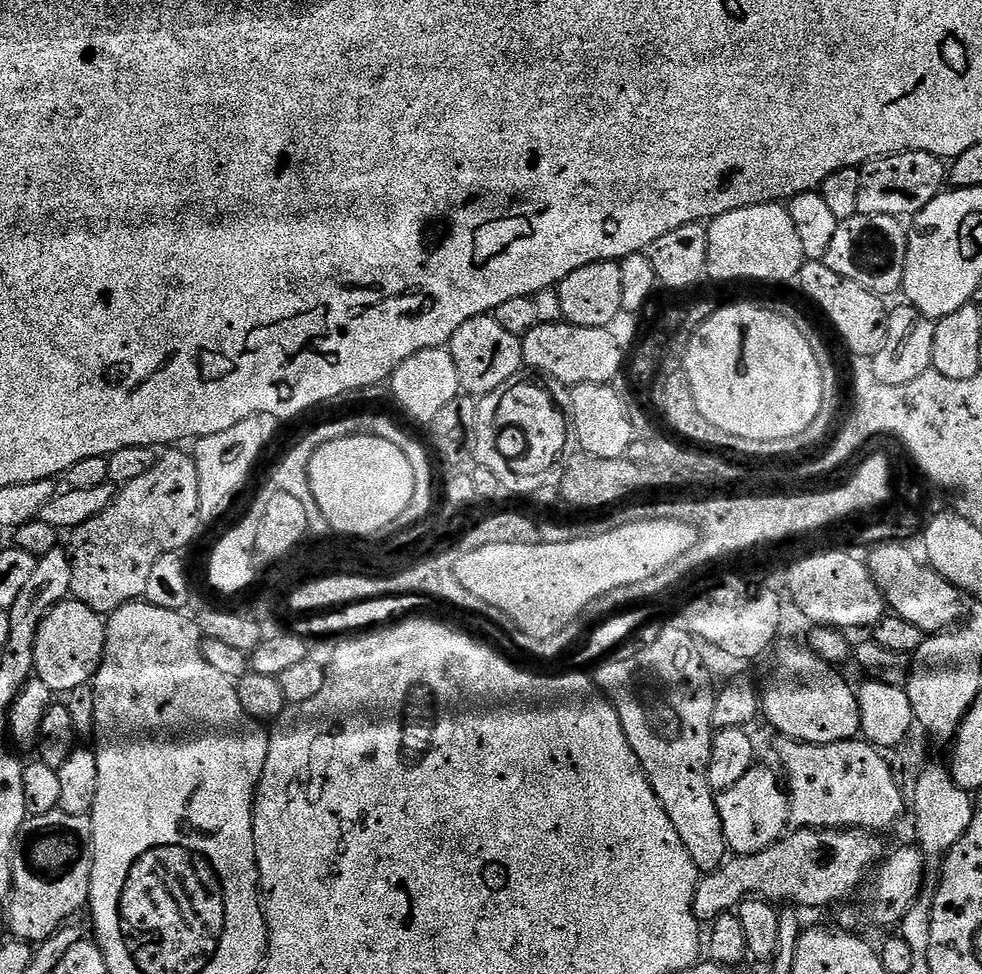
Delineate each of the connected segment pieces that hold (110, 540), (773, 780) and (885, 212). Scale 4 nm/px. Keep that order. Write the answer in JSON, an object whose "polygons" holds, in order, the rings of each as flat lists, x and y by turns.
{"polygons":[[[176,450,161,451,154,467,146,470,146,474,134,478,129,484,123,485,110,502,110,506,106,506,106,510,98,514,98,518,90,518,90,522,82,522,82,526,71,529,71,595,93,608,95,612,111,614,122,606,139,601,146,590,146,581,150,579,154,562,158,562,162,554,183,553,184,547,195,538,196,531,201,531,198,466,189,453,187,456,184,452,172,451]],[[754,766,735,786,730,786,730,790,716,796,716,809,722,818,724,837,736,856,753,856,766,850,781,839,789,827,790,797,785,785,775,767,760,767]],[[896,152,892,156,878,156,860,168,858,206,866,216,915,218,945,188,946,164,941,157,929,152]]]}

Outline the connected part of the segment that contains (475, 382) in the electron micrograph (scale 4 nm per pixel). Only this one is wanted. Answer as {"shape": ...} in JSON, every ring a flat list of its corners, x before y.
{"shape":[[492,314,462,322,462,326,458,326,446,347,454,358,454,366,458,366,458,382,461,389,467,395,477,398,491,397,494,390,503,388,505,384,517,379,521,375,520,368,525,367,521,337,509,334,504,327,498,326,495,315]]}

